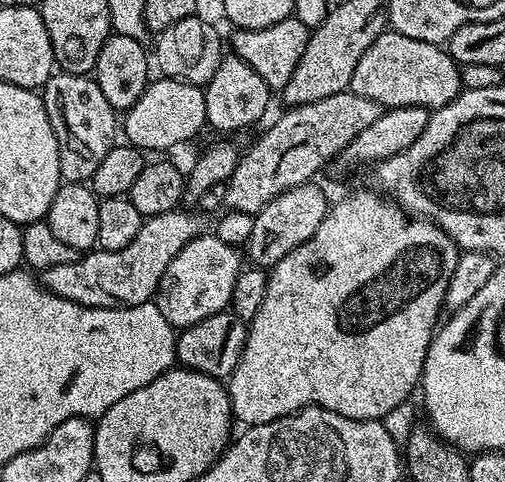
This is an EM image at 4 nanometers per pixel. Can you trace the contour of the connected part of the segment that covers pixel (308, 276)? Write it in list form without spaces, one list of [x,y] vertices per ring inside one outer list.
[[[362,189],[335,205],[333,202],[327,208],[324,223],[316,227],[316,235],[300,243],[300,247],[288,251],[288,255],[284,255],[284,259],[280,259],[280,263],[276,263],[269,270],[268,291],[264,291],[264,303],[260,303],[260,311],[256,311],[256,315],[248,322],[240,363],[236,363],[228,378],[230,412],[237,420],[239,417],[243,421],[243,426],[272,423],[306,408],[307,405],[318,405],[321,409],[336,411],[336,415],[344,415],[357,421],[381,421],[394,407],[411,400],[410,392],[419,388],[424,359],[428,355],[430,342],[434,339],[436,326],[443,316],[441,313],[444,313],[448,283],[452,283],[452,271],[456,271],[460,250],[454,238],[429,219],[411,219],[406,215],[394,217],[400,213],[400,209],[393,200],[390,201],[385,201],[378,193],[369,193],[368,190]]]

